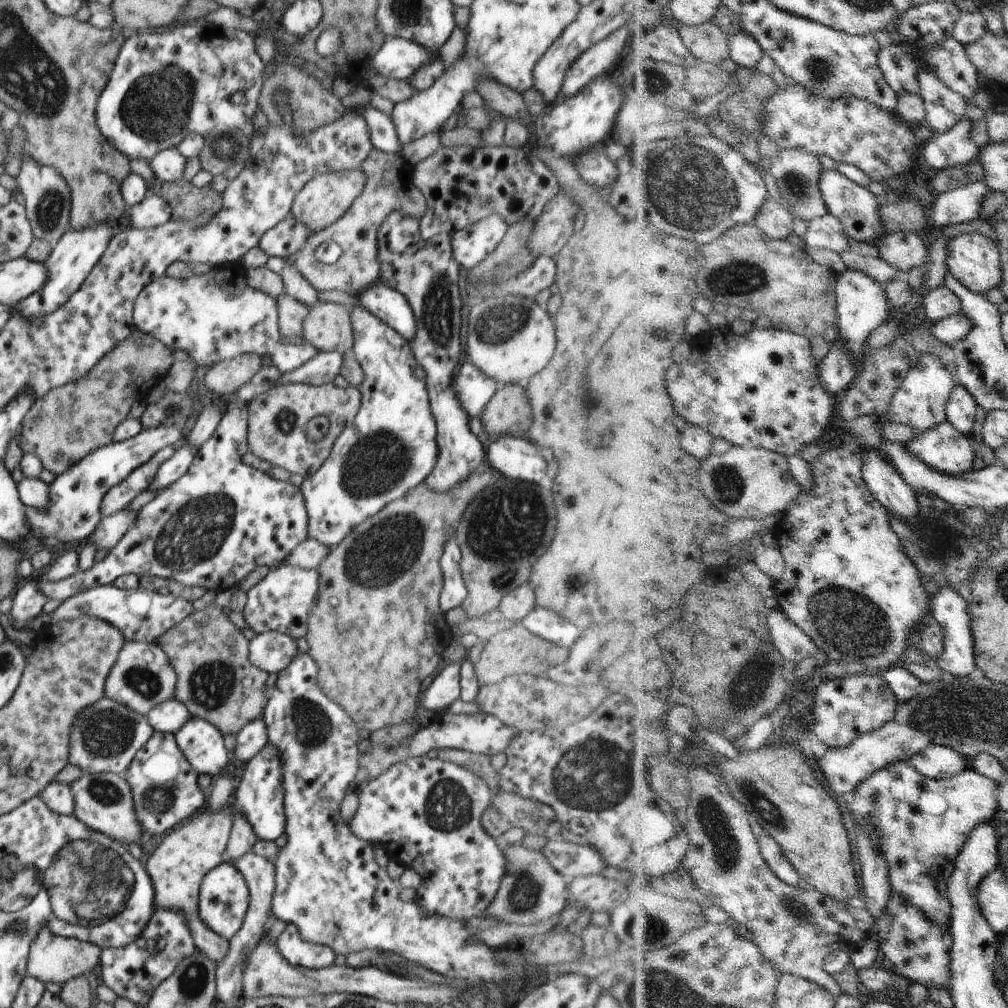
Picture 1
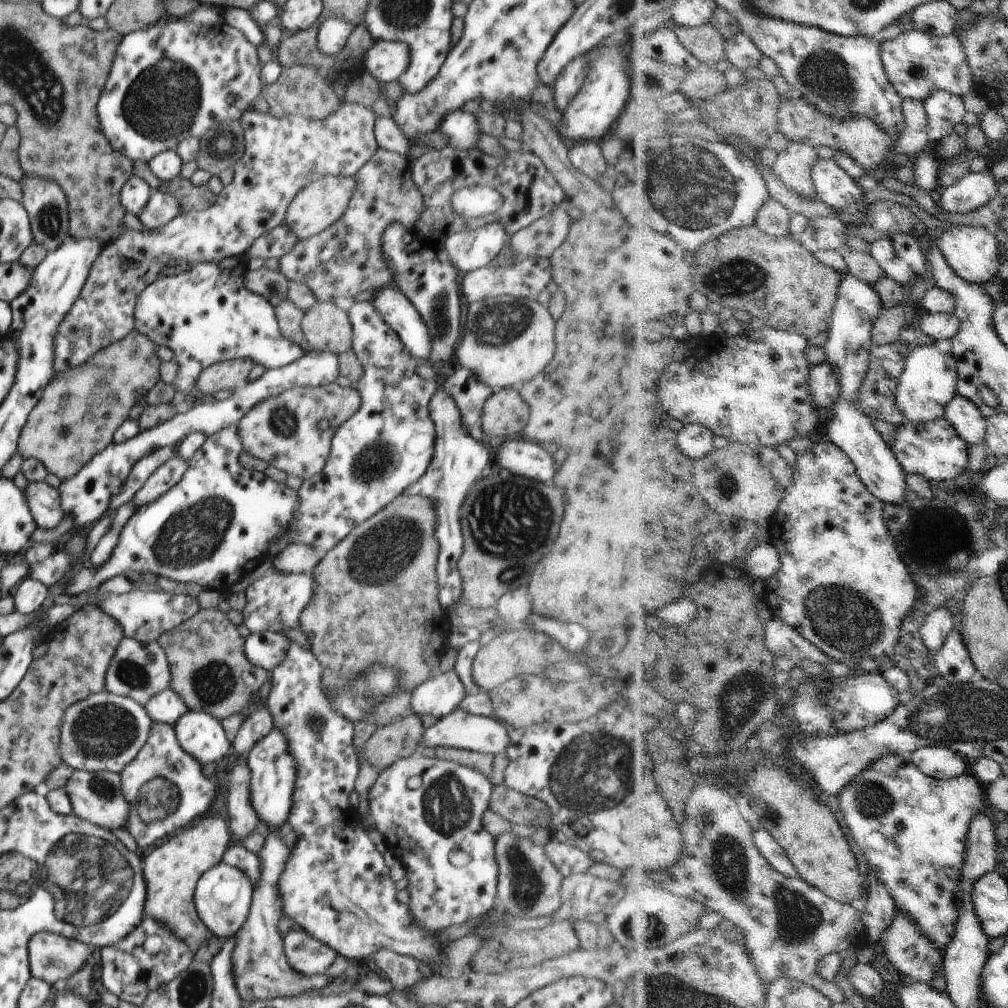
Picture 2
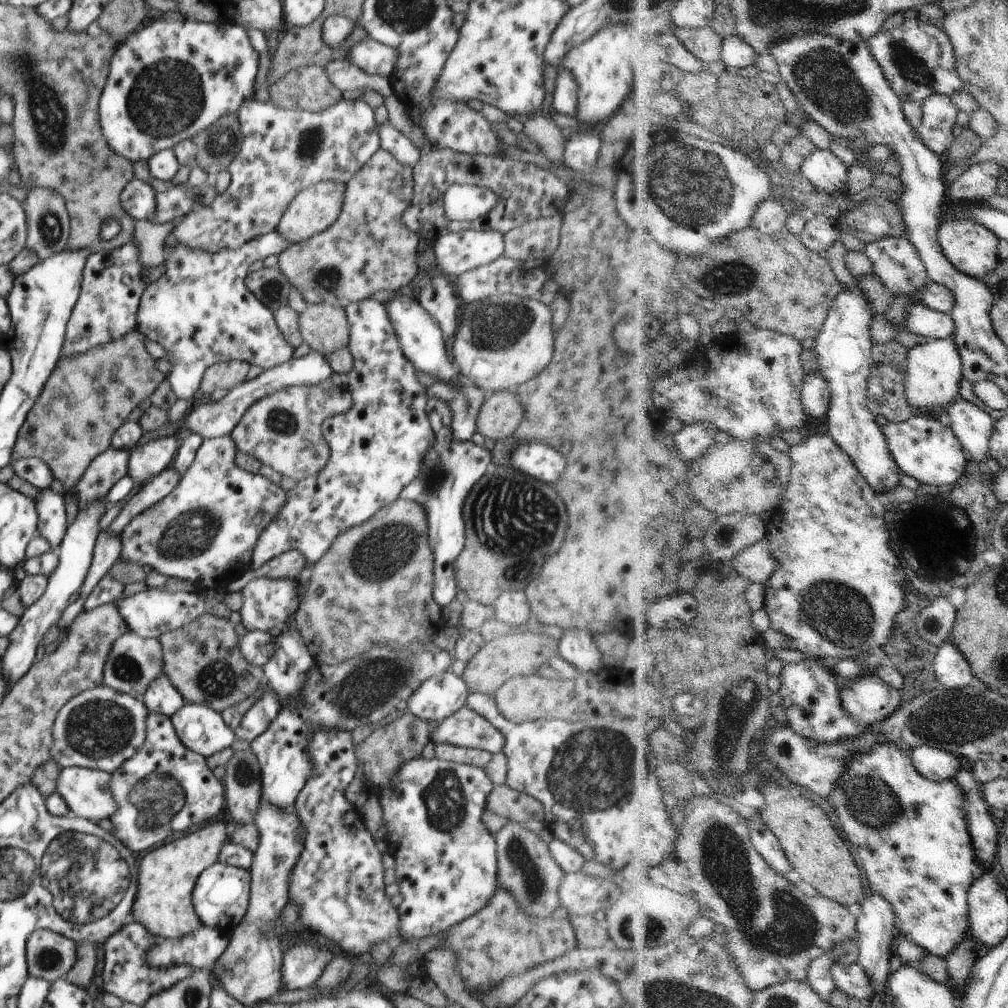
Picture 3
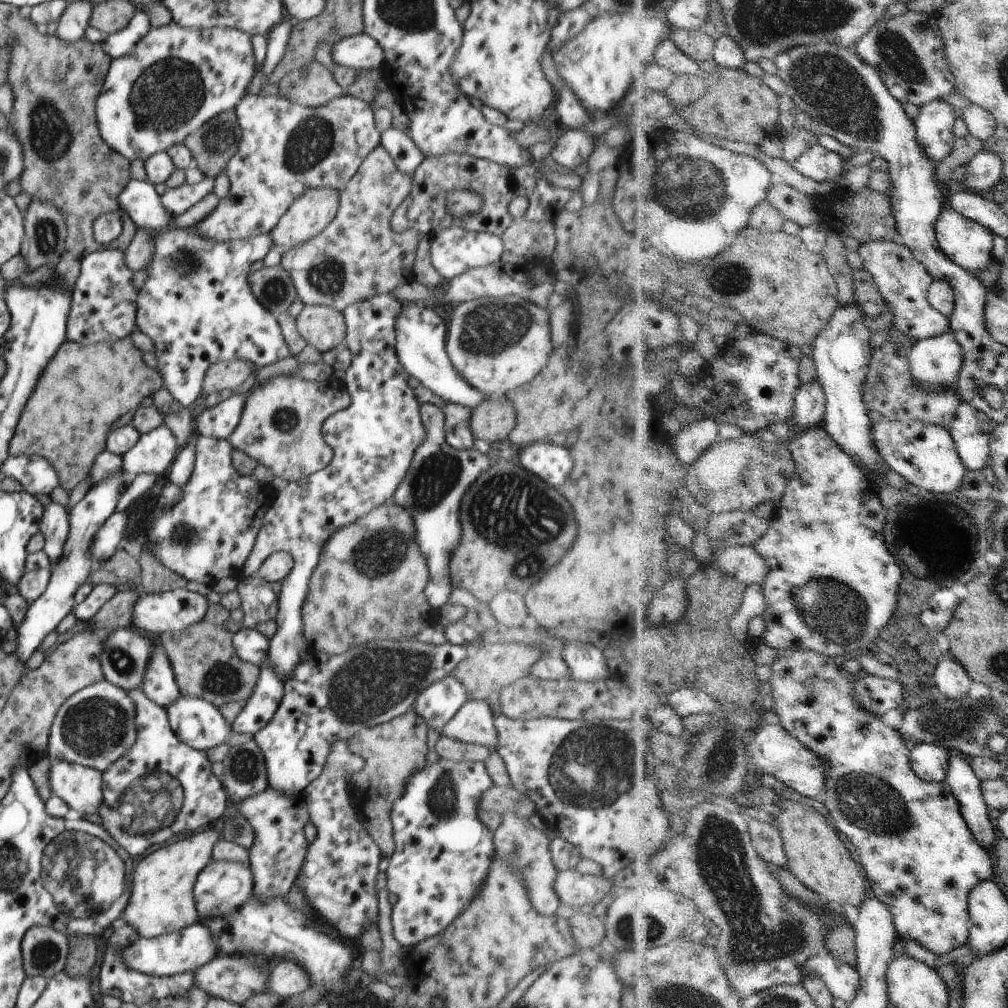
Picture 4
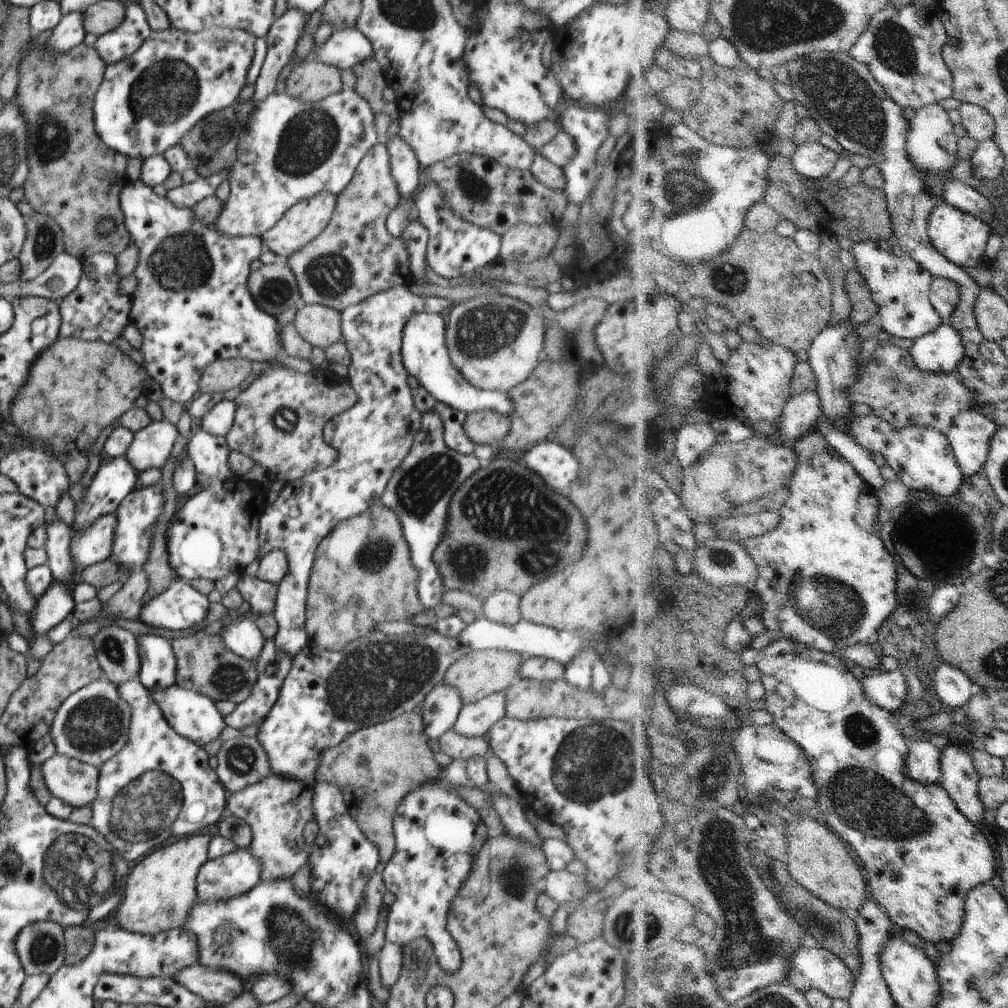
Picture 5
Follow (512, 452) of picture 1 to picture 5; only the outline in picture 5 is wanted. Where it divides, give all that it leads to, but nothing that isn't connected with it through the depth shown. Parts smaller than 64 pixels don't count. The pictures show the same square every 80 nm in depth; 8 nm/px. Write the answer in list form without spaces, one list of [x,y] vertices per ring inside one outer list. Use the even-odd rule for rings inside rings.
[[[555,440],[537,442],[520,456],[526,466],[560,494],[566,494],[579,473],[578,457]]]

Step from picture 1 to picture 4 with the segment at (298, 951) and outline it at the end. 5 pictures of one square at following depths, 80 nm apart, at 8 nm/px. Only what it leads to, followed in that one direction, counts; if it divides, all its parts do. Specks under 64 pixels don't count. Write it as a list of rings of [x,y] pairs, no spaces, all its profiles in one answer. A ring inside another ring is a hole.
[[[280,959],[272,966],[265,992],[288,998],[304,992],[310,986],[310,975],[302,965],[290,959]]]

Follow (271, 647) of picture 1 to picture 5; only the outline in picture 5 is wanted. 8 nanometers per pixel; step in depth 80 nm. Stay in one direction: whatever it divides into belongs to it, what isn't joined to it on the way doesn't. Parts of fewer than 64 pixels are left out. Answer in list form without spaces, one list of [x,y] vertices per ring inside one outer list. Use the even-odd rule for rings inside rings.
[[[240,616],[230,626],[218,635],[225,644],[225,648],[237,654],[240,658],[255,661],[262,652],[266,640],[255,621]]]

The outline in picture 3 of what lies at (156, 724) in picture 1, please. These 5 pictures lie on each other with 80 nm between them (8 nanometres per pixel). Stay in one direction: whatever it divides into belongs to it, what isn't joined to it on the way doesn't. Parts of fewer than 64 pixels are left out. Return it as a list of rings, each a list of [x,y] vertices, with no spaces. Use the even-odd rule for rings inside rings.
[[[165,672],[149,686],[142,701],[150,713],[158,713],[166,717],[172,717],[186,703]]]

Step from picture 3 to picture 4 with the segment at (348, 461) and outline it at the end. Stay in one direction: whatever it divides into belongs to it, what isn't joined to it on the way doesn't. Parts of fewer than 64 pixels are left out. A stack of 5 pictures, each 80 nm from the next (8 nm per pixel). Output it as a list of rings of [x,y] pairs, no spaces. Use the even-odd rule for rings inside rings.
[[[374,295],[365,301],[347,306],[342,314],[346,325],[345,345],[351,354],[350,366],[341,374],[346,390],[351,396],[349,407],[328,417],[322,425],[324,440],[333,450],[330,464],[322,470],[307,476],[304,480],[292,481],[278,492],[270,510],[263,516],[255,545],[243,566],[241,576],[256,576],[259,566],[277,552],[287,552],[293,556],[294,568],[281,581],[277,631],[269,640],[269,664],[273,671],[287,681],[292,671],[303,661],[308,652],[307,640],[303,633],[301,608],[308,594],[309,580],[321,557],[322,549],[332,533],[339,528],[356,522],[373,508],[392,502],[395,490],[407,475],[415,450],[426,440],[427,432],[423,425],[419,408],[422,406],[414,389],[408,385],[409,374],[399,361],[395,339],[395,322],[398,313],[405,309],[405,302],[392,296]]]

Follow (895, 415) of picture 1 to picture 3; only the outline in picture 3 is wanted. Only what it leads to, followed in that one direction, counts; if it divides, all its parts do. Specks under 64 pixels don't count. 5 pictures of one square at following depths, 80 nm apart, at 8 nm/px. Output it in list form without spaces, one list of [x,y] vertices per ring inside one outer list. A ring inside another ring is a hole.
[[[933,339],[928,344],[918,345],[909,352],[905,391],[909,404],[916,411],[946,409],[954,404],[960,398],[962,379],[963,358],[954,341]]]

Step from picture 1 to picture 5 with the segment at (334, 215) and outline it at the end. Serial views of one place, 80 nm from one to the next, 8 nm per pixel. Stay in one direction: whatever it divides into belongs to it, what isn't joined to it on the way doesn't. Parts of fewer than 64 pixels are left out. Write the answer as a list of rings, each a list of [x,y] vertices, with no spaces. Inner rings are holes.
[[[326,191],[298,201],[282,215],[282,218],[270,230],[262,234],[260,238],[265,250],[274,252],[278,259],[290,258],[292,253],[312,242],[328,226],[336,203],[337,196]]]

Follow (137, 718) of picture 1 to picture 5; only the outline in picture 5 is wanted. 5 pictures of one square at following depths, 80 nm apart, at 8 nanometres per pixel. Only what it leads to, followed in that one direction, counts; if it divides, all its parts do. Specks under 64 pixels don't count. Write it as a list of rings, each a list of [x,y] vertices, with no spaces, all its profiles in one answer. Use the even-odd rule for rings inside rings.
[[[103,677],[73,692],[62,702],[49,732],[56,753],[99,769],[128,742],[130,721],[130,705],[120,698],[118,687]]]

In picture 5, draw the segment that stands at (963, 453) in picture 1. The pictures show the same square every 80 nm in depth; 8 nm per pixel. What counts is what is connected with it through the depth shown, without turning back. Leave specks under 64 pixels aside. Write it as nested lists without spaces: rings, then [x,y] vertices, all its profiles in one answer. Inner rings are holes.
[[[870,415],[853,421],[853,428],[850,434],[862,445],[865,446],[872,454],[882,453],[889,462],[889,465],[897,472],[901,480],[912,490],[926,491],[940,496],[954,496],[967,474],[958,460],[956,450],[953,447],[953,440],[949,433],[945,433],[934,427],[909,426],[907,429],[897,429],[891,422],[882,417]]]

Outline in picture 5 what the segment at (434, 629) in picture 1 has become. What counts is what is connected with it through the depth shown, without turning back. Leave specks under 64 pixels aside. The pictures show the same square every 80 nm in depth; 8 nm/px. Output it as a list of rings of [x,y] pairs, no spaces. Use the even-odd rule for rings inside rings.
[[[381,502],[358,516],[337,524],[318,545],[307,588],[305,629],[309,644],[321,649],[341,651],[349,642],[357,641],[384,621],[410,622],[412,616],[424,612],[418,596],[419,570],[412,562],[409,544],[403,535],[398,515]]]

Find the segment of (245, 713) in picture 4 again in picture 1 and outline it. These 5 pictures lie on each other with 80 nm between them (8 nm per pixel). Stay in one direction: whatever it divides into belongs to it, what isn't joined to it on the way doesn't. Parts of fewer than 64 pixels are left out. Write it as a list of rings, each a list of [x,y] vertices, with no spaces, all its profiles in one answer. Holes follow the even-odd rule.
[[[262,716],[251,720],[237,735],[234,754],[238,760],[248,762],[268,744],[267,730]]]

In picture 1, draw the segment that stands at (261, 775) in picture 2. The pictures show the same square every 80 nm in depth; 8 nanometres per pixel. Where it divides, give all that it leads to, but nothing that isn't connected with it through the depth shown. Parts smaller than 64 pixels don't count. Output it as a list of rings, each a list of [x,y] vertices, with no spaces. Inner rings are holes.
[[[267,744],[248,764],[232,800],[233,809],[240,813],[257,836],[257,840],[274,841],[285,832],[285,810],[282,790],[282,763],[279,752]]]

